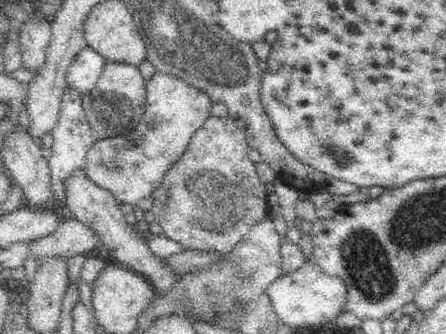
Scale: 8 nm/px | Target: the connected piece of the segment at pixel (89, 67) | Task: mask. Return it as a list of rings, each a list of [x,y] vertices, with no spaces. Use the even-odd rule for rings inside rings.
[[[89,46],[80,49],[80,53],[73,58],[66,75],[66,85],[85,96],[90,93],[101,76],[106,59]]]

